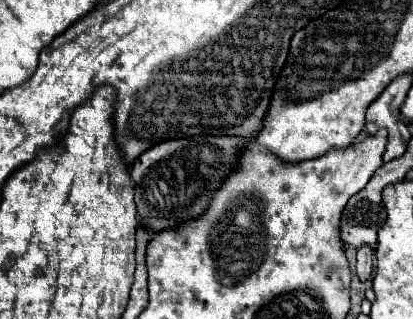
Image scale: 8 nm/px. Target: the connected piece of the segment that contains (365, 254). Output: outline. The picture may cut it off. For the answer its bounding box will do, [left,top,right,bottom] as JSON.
[355,246,373,282]

